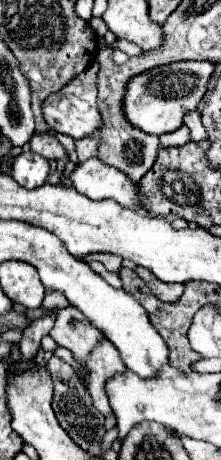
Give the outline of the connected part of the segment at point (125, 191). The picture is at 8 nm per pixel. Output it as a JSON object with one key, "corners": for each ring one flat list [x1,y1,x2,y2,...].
{"corners":[[97,158,77,164,75,172,71,174,71,182,77,192,91,196,93,200,113,198,121,206,135,212,145,210,147,206,147,198,141,194,141,188,135,180,109,164,99,162]]}

